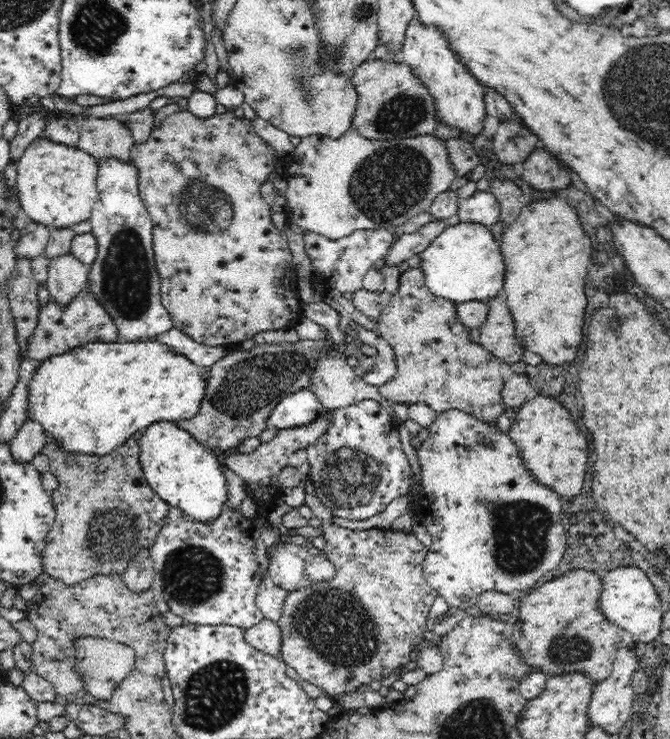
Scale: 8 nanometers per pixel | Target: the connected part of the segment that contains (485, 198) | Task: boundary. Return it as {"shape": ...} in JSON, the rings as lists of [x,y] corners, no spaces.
{"shape":[[[476,191],[466,199],[459,199],[459,222],[480,223],[490,227],[499,221],[500,207],[490,191]]]}

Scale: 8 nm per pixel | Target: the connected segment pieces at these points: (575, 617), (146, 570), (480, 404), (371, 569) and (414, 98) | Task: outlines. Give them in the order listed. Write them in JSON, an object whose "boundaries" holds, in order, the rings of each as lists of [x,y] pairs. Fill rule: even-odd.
{"boundaries":[[[[572,570],[530,590],[521,600],[516,624],[511,626],[514,652],[538,672],[580,672],[594,682],[608,678],[625,630],[598,614],[594,604],[598,602],[598,590],[602,590],[602,580],[590,570]]],[[[149,548],[138,549],[121,575],[124,585],[132,593],[146,592],[151,589],[156,576],[155,570],[151,568]]],[[[409,268],[399,276],[399,286],[391,295],[390,302],[376,320],[376,332],[390,343],[394,352],[395,376],[382,384],[379,393],[392,403],[403,402],[406,405],[422,403],[437,413],[460,409],[478,420],[494,423],[504,414],[502,390],[504,378],[500,372],[501,359],[484,349],[478,341],[470,340],[469,331],[456,317],[454,301],[436,297],[427,288],[422,269]]],[[[308,475],[305,481],[305,505],[320,518],[326,545],[323,556],[335,568],[335,577],[329,582],[315,583],[301,590],[290,591],[283,603],[278,626],[282,632],[280,658],[298,679],[315,684],[328,696],[354,692],[360,686],[381,681],[395,672],[398,666],[407,666],[415,659],[412,644],[426,632],[426,622],[432,605],[439,596],[423,576],[422,562],[428,548],[411,532],[389,528],[356,531],[340,527],[330,521],[332,513],[319,500],[320,495]]],[[[370,58],[356,67],[349,81],[357,95],[351,129],[361,137],[383,141],[431,135],[436,131],[440,121],[435,117],[435,102],[426,85],[414,76],[406,64],[389,62],[386,58]]]]}

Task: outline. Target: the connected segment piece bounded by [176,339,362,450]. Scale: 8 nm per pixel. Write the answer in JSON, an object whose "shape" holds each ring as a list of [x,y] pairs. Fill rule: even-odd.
{"shape":[[[302,340],[296,342],[283,342],[280,344],[260,344],[255,345],[250,351],[239,351],[227,354],[224,358],[212,364],[208,368],[208,382],[206,383],[205,396],[202,397],[199,411],[188,420],[177,421],[177,425],[182,427],[211,450],[231,449],[233,450],[245,438],[257,437],[264,432],[266,418],[270,415],[273,408],[286,395],[292,394],[297,390],[307,388],[307,378],[314,370],[317,354],[326,347],[341,351],[348,356],[362,356],[360,347],[349,340],[344,343],[336,343],[328,340]]]}

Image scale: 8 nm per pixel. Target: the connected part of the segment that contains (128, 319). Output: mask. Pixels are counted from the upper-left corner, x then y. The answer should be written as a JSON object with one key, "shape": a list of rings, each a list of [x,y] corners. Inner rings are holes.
{"shape":[[[99,161],[97,199],[90,222],[98,254],[87,274],[87,292],[114,320],[119,340],[156,338],[174,327],[161,299],[161,277],[153,254],[153,222],[138,192],[138,173],[129,162]]]}

